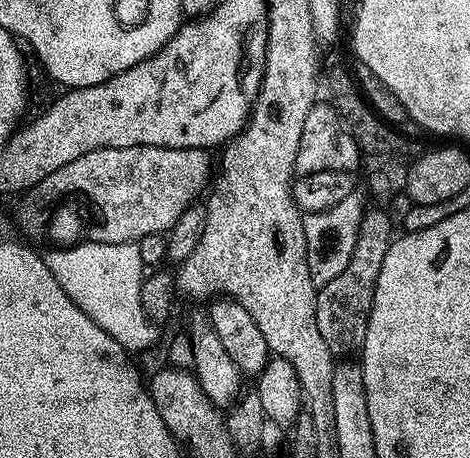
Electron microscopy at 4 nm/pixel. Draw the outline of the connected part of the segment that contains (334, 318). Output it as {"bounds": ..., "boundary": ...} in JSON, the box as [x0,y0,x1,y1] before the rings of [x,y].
{"bounds":[315,209,395,356],"boundary":[[[366,209],[361,218],[361,226],[357,230],[355,252],[351,252],[347,268],[343,268],[343,272],[335,276],[335,280],[318,289],[315,320],[319,324],[319,333],[323,335],[327,348],[331,348],[334,356],[356,355],[364,344],[379,272],[383,268],[383,259],[386,258],[387,248],[391,248],[394,237],[395,225],[388,219],[384,209]]]}

